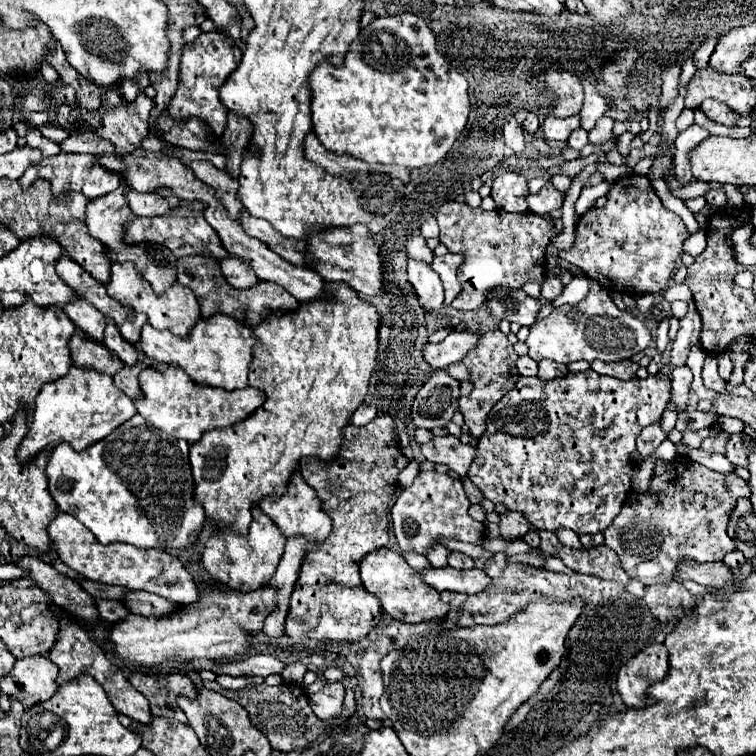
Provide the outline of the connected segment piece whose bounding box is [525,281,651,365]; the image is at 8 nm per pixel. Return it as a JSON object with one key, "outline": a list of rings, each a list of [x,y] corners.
{"outline":[[[589,281],[591,289],[587,297],[575,305],[561,305],[551,311],[549,317],[537,321],[531,327],[527,337],[529,357],[537,363],[541,359],[551,359],[555,363],[569,365],[573,361],[623,361],[631,359],[635,353],[645,351],[651,343],[651,331],[647,325],[627,311],[619,311],[617,305],[611,301],[609,293],[597,283]]]}

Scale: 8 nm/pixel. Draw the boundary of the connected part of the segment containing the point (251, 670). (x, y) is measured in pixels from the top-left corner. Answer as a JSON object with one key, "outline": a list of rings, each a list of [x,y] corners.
{"outline":[[[249,655],[247,659],[241,661],[229,661],[229,663],[215,663],[209,659],[195,659],[191,661],[195,669],[211,669],[215,673],[227,673],[233,677],[239,675],[259,675],[267,677],[271,673],[281,675],[285,669],[285,663],[275,659],[273,655]]]}

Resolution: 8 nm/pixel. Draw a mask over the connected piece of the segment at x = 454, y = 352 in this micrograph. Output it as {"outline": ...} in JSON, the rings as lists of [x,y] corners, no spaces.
{"outline":[[[451,331],[441,343],[427,343],[423,347],[423,357],[433,369],[447,369],[451,363],[465,357],[465,353],[477,343],[479,335],[481,333]]]}

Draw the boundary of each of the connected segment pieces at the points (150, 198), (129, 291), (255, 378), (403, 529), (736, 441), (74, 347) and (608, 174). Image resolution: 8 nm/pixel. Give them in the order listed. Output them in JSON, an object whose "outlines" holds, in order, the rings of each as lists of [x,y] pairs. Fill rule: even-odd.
{"outlines":[[[[131,191],[127,195],[127,199],[129,199],[129,207],[139,217],[161,217],[161,215],[169,213],[169,209],[171,209],[169,203],[165,199],[161,199],[159,195],[155,195],[155,193]]],[[[121,263],[111,265],[111,283],[107,285],[107,293],[109,295],[117,293],[117,301],[121,305],[125,305],[137,313],[145,313],[149,317],[149,323],[155,329],[169,329],[175,335],[187,335],[191,331],[191,327],[197,323],[197,319],[201,317],[199,303],[197,303],[193,291],[189,291],[189,287],[183,287],[181,283],[173,283],[173,287],[169,287],[169,295],[167,293],[155,295],[149,281],[133,265],[121,265]]],[[[325,281],[325,287],[329,287],[329,293],[335,295],[333,299],[315,299],[313,303],[301,303],[301,307],[297,307],[297,311],[289,311],[289,315],[269,315],[269,319],[265,319],[265,323],[257,323],[257,327],[253,327],[253,333],[257,337],[257,343],[253,347],[253,361],[249,365],[249,385],[255,389],[261,389],[267,399],[265,403],[247,419],[243,419],[241,423],[235,423],[233,427],[223,427],[223,429],[213,429],[209,433],[205,433],[197,443],[191,443],[189,449],[189,459],[191,459],[191,467],[193,467],[193,479],[195,479],[195,499],[203,505],[205,515],[211,519],[213,527],[223,527],[229,525],[233,527],[235,533],[239,535],[247,535],[249,523],[251,523],[251,505],[257,505],[267,493],[285,493],[289,477],[295,469],[299,469],[299,463],[303,457],[319,457],[323,461],[329,461],[337,455],[339,447],[341,447],[341,435],[343,429],[347,425],[347,419],[351,417],[351,413],[363,403],[363,397],[367,393],[367,385],[369,379],[377,367],[377,349],[379,349],[379,309],[369,303],[367,299],[359,297],[347,283],[329,283]]],[[[433,469],[419,473],[413,485],[401,491],[397,503],[391,509],[393,531],[401,551],[423,553],[429,545],[437,543],[435,541],[437,537],[449,537],[479,545],[481,539],[485,537],[483,525],[471,519],[467,509],[469,509],[469,499],[465,495],[461,479],[453,479],[447,473],[437,473]]],[[[743,433],[739,435],[731,435],[731,439],[727,441],[727,459],[735,465],[735,467],[747,467],[747,451],[743,447]]],[[[77,331],[71,341],[71,359],[75,367],[83,367],[83,369],[95,369],[99,373],[107,373],[107,375],[115,375],[123,363],[121,359],[117,359],[117,355],[113,355],[105,345],[89,341],[81,331]]],[[[598,163],[597,171],[602,173],[609,183],[614,183],[619,177],[623,177],[623,175],[627,175],[627,173],[631,173],[631,169],[627,165],[611,165],[610,163]]]]}

